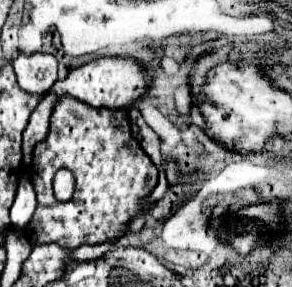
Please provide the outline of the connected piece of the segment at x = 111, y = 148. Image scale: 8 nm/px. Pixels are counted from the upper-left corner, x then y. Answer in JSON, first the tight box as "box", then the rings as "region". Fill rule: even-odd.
{"box":[24,96,158,248],"region":[[[62,96],[54,104],[52,116],[50,116],[50,132],[46,140],[34,146],[32,164],[36,168],[34,190],[38,196],[38,208],[36,208],[36,214],[32,216],[28,230],[24,232],[32,244],[56,242],[62,248],[78,248],[82,244],[100,244],[110,238],[118,238],[126,230],[126,224],[146,208],[146,206],[140,206],[140,202],[144,196],[148,196],[154,190],[158,182],[158,170],[142,150],[140,142],[134,138],[130,128],[130,118],[126,112],[108,110],[108,108],[96,110],[70,96]],[[60,168],[70,170],[76,178],[76,190],[68,202],[56,200],[52,192],[52,180]]]}

